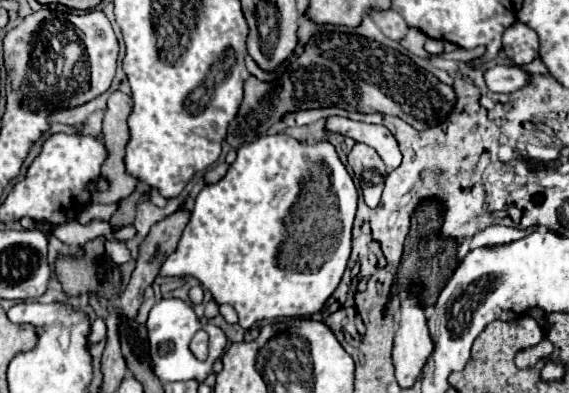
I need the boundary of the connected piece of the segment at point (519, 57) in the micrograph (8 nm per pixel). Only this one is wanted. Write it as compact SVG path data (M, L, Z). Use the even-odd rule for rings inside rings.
M517 20L503 34L503 52L517 66L529 64L539 58L539 38L529 26L523 26Z

